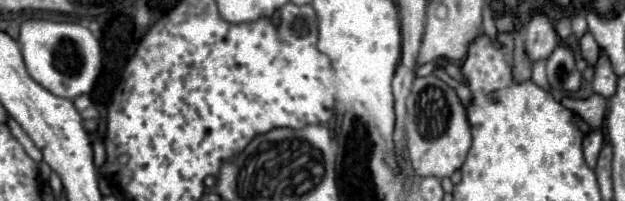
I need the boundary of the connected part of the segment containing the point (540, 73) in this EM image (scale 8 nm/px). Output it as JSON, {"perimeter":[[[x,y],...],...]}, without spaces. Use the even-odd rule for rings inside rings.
{"perimeter":[[[540,59],[534,63],[532,69],[532,81],[544,89],[548,89],[548,81],[546,81],[546,59]]]}

